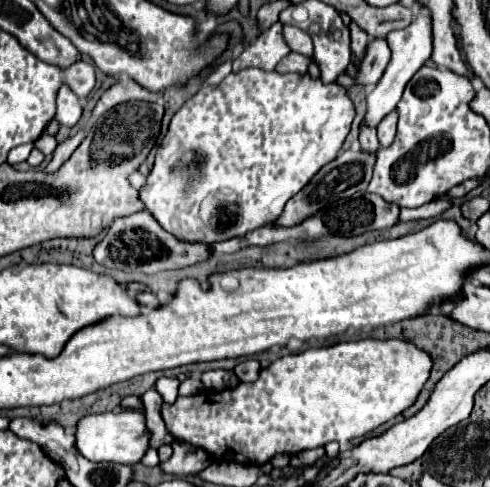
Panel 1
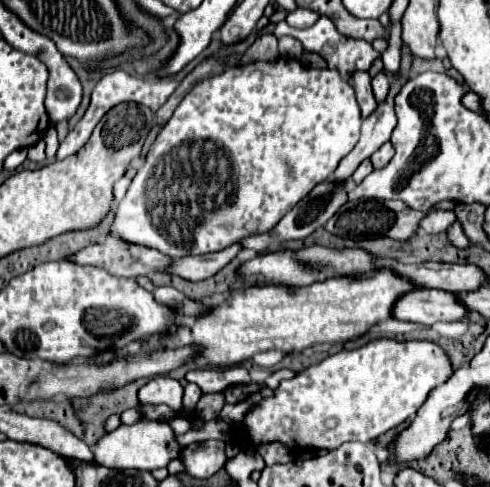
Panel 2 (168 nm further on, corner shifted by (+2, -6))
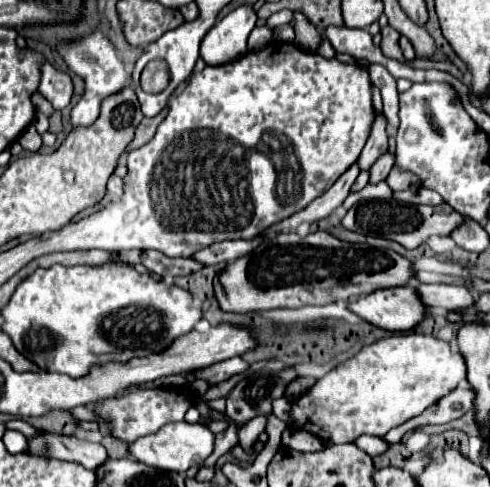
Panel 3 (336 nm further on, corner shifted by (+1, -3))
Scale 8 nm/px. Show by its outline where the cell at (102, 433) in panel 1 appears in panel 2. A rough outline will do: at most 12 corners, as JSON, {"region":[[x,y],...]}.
{"region":[[136,422],[106,432],[94,462],[166,468],[182,446],[170,424]]}

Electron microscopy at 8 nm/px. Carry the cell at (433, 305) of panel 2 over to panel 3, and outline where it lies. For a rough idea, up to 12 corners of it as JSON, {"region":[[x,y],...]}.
{"region":[[411,285],[351,299],[349,309],[387,331],[413,329],[427,305]]}

